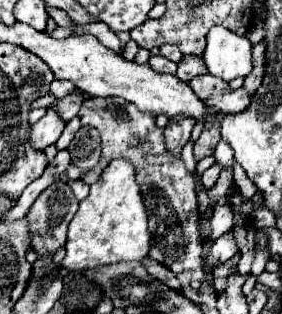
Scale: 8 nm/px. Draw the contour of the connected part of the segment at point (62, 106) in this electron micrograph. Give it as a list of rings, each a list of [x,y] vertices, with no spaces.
[[[71,94],[71,96],[65,96],[61,100],[55,100],[51,104],[51,108],[55,108],[61,114],[61,118],[69,122],[71,118],[77,116],[77,112],[81,108],[81,102],[85,102],[85,98],[89,98],[89,96],[85,96],[85,94]]]

